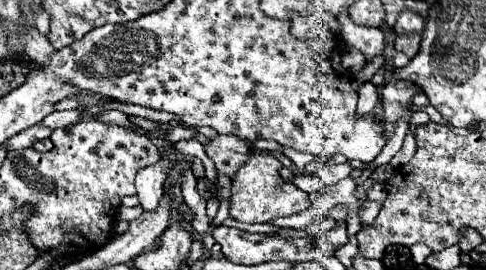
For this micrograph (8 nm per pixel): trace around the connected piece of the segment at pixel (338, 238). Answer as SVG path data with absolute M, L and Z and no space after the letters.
M337 226L337 228L331 228L329 232L325 232L323 238L327 242L331 242L333 250L335 250L335 248L339 248L339 246L343 246L347 242L347 230L345 230L345 226Z

